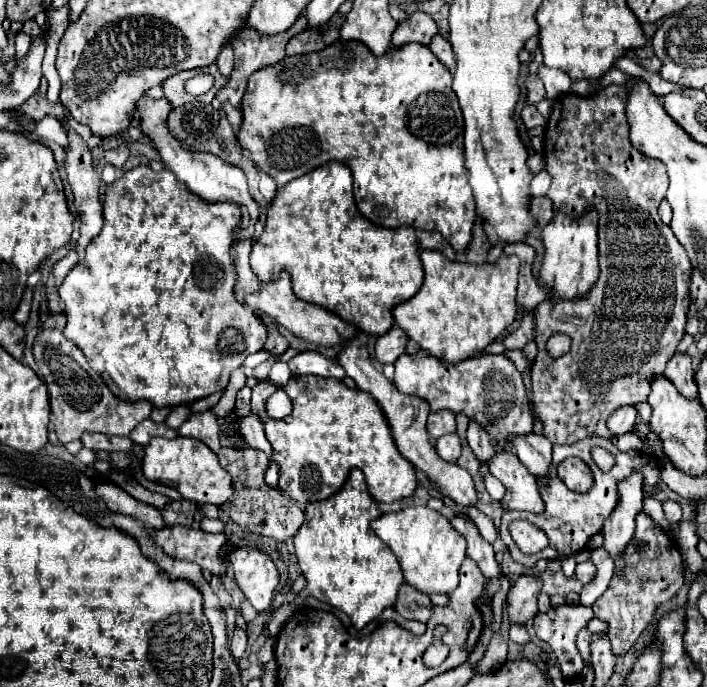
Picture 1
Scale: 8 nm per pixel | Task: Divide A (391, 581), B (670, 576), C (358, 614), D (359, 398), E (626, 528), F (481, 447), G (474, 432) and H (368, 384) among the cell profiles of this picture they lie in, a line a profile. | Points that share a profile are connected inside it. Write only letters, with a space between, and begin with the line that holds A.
A C
B
D
E
F G
H

